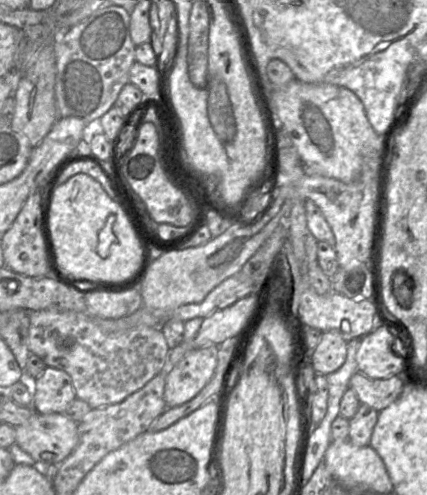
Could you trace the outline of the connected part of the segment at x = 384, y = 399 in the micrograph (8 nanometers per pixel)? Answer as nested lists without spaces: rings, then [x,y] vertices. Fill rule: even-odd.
[[[356,371],[349,382],[361,404],[367,404],[378,412],[394,403],[401,395],[404,381],[401,376],[388,379],[372,379],[362,371]]]

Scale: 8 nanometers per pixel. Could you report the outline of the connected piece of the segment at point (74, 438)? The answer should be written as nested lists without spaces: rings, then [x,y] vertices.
[[[34,413],[14,431],[15,443],[36,463],[59,465],[79,441],[77,423],[63,413]]]

